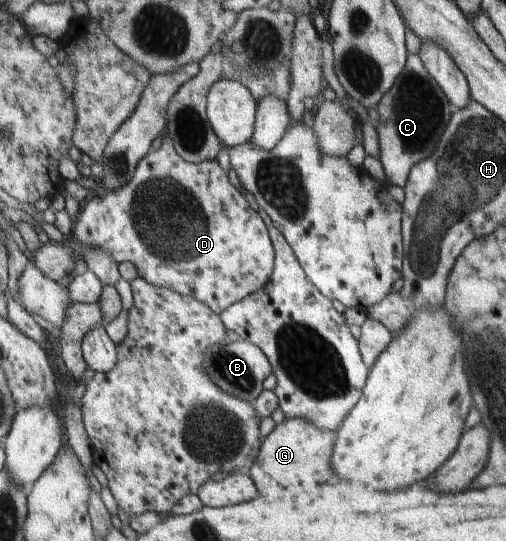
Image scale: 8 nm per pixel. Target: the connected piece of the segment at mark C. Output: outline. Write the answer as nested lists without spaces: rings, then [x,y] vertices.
[[[408,52],[406,68],[374,111],[380,136],[380,158],[387,184],[405,188],[411,170],[436,152],[443,134],[453,118],[454,105],[435,78],[426,70],[419,53]]]

